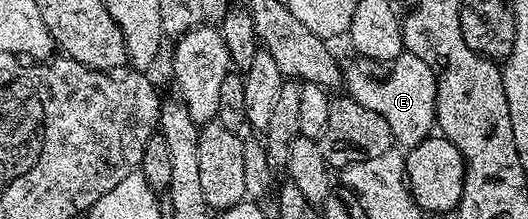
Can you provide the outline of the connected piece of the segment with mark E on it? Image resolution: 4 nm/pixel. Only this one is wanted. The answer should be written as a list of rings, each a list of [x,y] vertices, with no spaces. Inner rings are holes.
[[[403,53],[400,58],[394,60],[389,71],[390,76],[381,83],[380,80],[373,79],[368,72],[347,66],[344,71],[344,91],[347,96],[364,105],[365,109],[380,113],[380,116],[388,121],[393,142],[399,148],[409,149],[420,145],[420,141],[429,139],[435,130],[438,118],[436,71],[431,64],[420,61],[420,57],[409,53]]]

